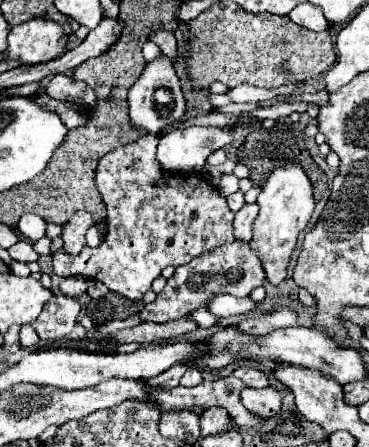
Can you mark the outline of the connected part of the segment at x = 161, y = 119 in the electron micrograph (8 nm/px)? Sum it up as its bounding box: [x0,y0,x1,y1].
[128,55,186,135]

